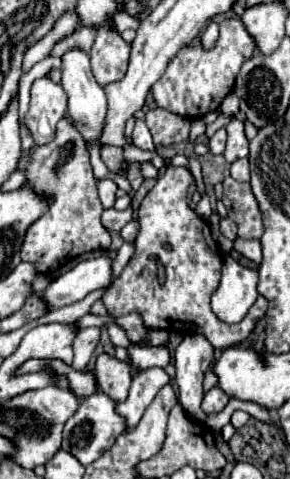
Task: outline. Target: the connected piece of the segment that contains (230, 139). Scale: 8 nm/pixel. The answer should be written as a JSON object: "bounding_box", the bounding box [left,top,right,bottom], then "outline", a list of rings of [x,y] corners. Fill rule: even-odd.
{"bounding_box":[225,119,249,163],"outline":[[[231,119],[227,123],[227,147],[225,147],[225,159],[229,163],[241,159],[241,157],[247,157],[249,155],[249,143],[247,143],[247,137],[243,133],[243,121],[239,119]]]}

